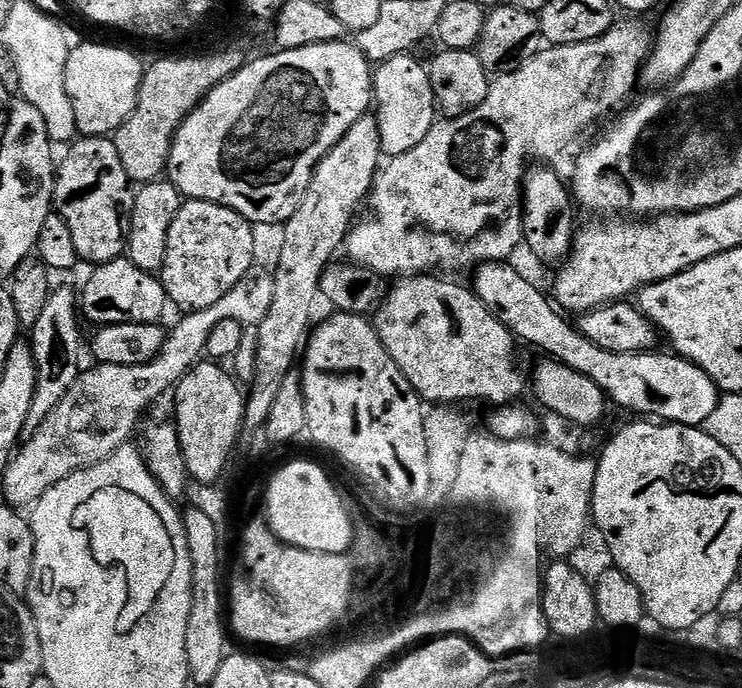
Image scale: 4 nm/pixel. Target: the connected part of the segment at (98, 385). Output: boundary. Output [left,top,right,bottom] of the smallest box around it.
[2,266,274,506]

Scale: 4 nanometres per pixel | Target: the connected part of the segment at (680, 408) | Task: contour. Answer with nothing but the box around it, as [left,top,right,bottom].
[475,262,722,426]

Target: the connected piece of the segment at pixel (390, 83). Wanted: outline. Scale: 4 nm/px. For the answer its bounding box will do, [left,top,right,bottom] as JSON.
[374,54,438,157]

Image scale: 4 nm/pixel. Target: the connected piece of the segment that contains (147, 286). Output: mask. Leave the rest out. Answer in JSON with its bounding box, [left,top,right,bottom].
[78,258,169,326]

